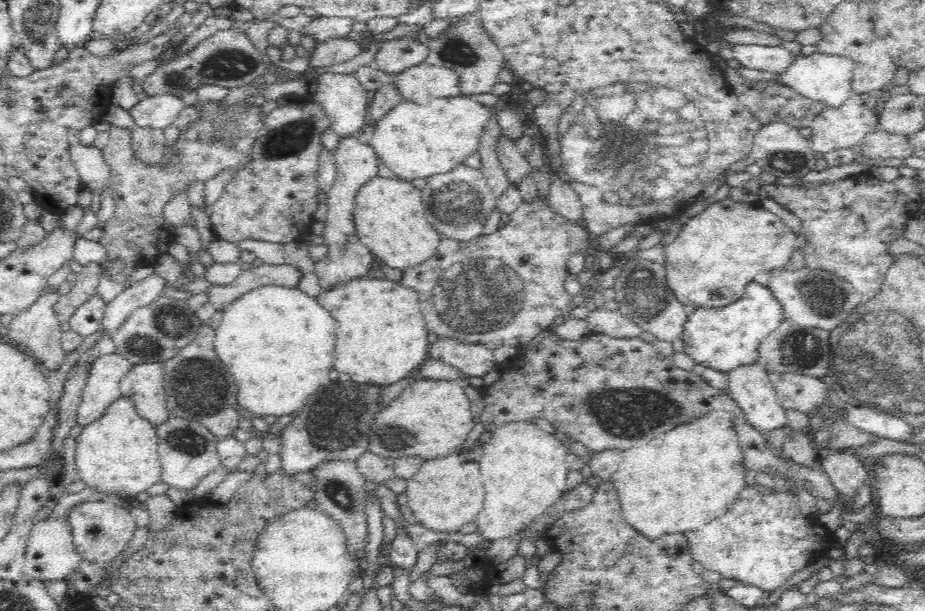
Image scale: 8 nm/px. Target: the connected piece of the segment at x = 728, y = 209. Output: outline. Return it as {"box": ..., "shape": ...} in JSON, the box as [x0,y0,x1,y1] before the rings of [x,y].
{"box":[664,197,796,311],"shape":[[[727,197],[688,220],[676,238],[664,246],[667,290],[685,304],[689,311],[700,306],[722,308],[732,304],[744,296],[746,286],[758,273],[784,267],[796,250],[796,237],[780,217],[765,210],[760,202],[734,202]]]}

